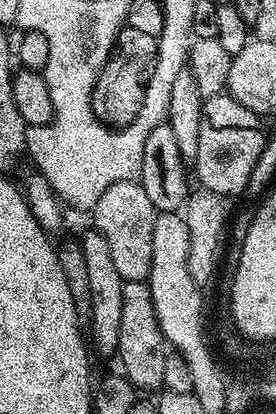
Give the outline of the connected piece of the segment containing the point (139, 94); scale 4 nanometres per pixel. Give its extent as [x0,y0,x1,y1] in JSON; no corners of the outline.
[91,24,159,129]

